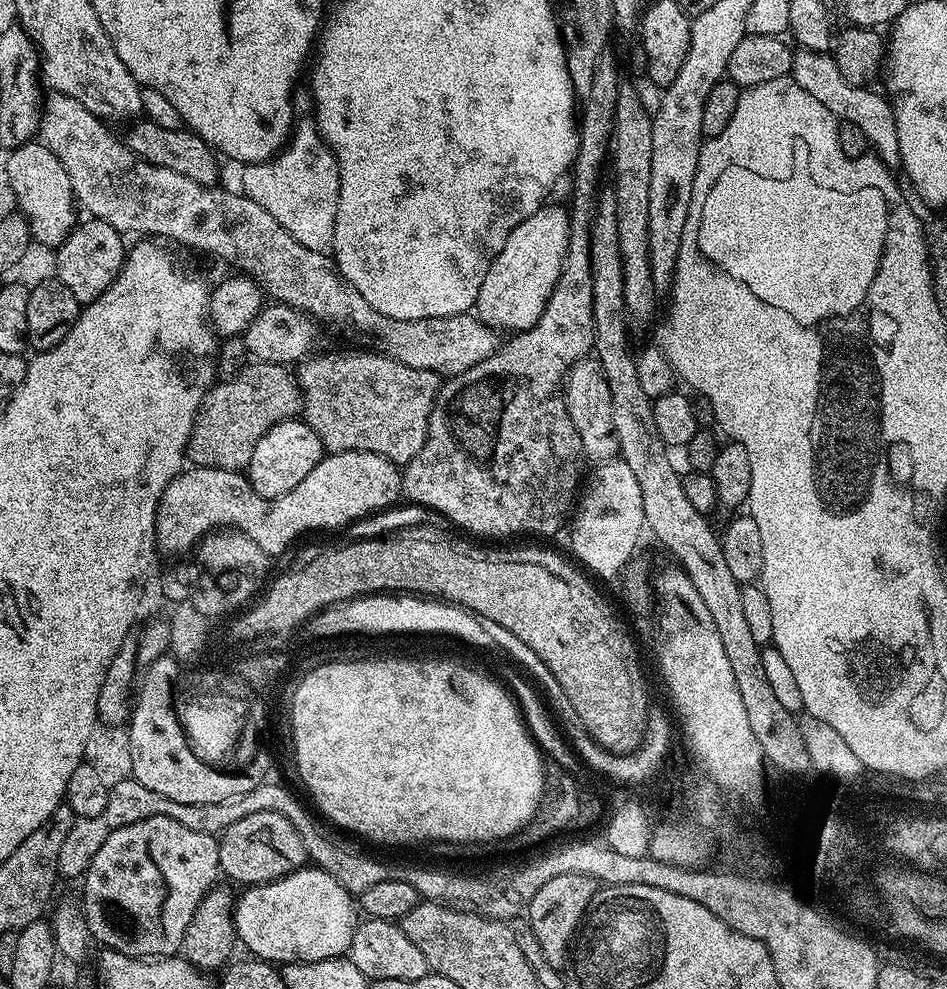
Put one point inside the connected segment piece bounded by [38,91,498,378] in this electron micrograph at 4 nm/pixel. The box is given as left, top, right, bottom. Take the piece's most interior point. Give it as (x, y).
(111, 183)

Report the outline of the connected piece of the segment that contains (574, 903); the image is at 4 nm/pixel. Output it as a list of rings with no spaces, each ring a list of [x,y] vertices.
[[[562,874],[562,878],[553,878],[550,882],[546,882],[546,886],[542,886],[542,890],[538,890],[534,894],[534,898],[529,900],[526,905],[526,917],[528,916],[528,924],[532,927],[532,936],[536,939],[536,944],[540,947],[540,960],[545,964],[549,964],[557,970],[564,970],[570,964],[570,945],[573,943],[574,937],[577,935],[578,929],[583,921],[585,912],[588,911],[592,896],[598,890],[595,880],[591,880],[589,876],[582,874]]]

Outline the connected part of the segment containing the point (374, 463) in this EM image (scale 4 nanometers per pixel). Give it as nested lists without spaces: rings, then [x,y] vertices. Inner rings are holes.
[[[333,452],[325,455],[323,460],[290,490],[290,494],[282,494],[273,500],[262,498],[254,490],[243,471],[231,472],[221,468],[189,467],[181,471],[166,486],[160,499],[160,508],[156,512],[156,546],[163,552],[188,552],[199,545],[200,541],[213,530],[234,528],[246,534],[268,557],[280,556],[303,532],[320,532],[323,528],[344,528],[355,520],[363,518],[367,512],[376,512],[379,508],[388,508],[402,496],[402,472],[386,458],[369,452]]]

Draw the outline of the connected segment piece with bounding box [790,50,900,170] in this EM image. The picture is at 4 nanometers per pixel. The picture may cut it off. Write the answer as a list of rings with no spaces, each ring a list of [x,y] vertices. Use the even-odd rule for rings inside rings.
[[[797,51],[792,57],[790,79],[798,86],[802,86],[806,94],[818,98],[818,102],[822,102],[822,106],[826,106],[826,110],[830,110],[830,114],[834,114],[837,121],[858,126],[858,130],[862,130],[865,141],[870,145],[871,151],[881,162],[893,170],[900,168],[898,126],[894,122],[894,110],[888,103],[887,95],[879,91],[871,92],[872,88],[868,86],[860,87],[846,82],[828,52]]]

